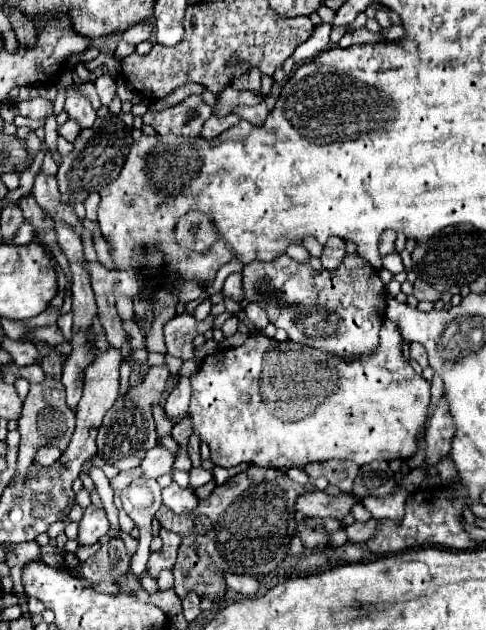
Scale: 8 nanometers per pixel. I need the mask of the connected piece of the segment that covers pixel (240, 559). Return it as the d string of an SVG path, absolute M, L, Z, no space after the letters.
M251 465L247 471L231 477L223 485L217 485L207 499L199 501L199 505L197 505L197 509L193 509L193 513L175 515L171 509L161 507L155 513L161 527L165 527L165 529L169 529L181 537L177 563L173 567L175 593L179 597L183 597L189 591L195 591L199 597L209 597L215 601L225 593L225 579L221 577L219 571L237 569L239 573L245 571L249 575L251 573L263 575L263 573L275 571L281 565L283 557L287 555L289 541L291 541L293 531L295 531L295 499L297 497L299 497L299 489L295 489L293 481L283 471L273 473L269 469L261 469L261 467Z

